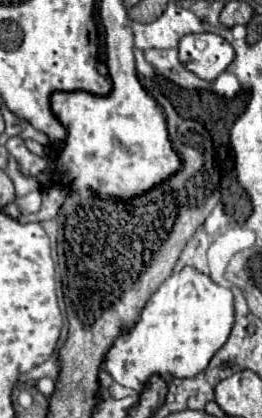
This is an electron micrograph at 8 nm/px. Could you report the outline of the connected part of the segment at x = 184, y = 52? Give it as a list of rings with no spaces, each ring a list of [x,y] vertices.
[[[187,34],[179,40],[179,62],[201,80],[213,82],[233,60],[235,50],[217,34]]]

